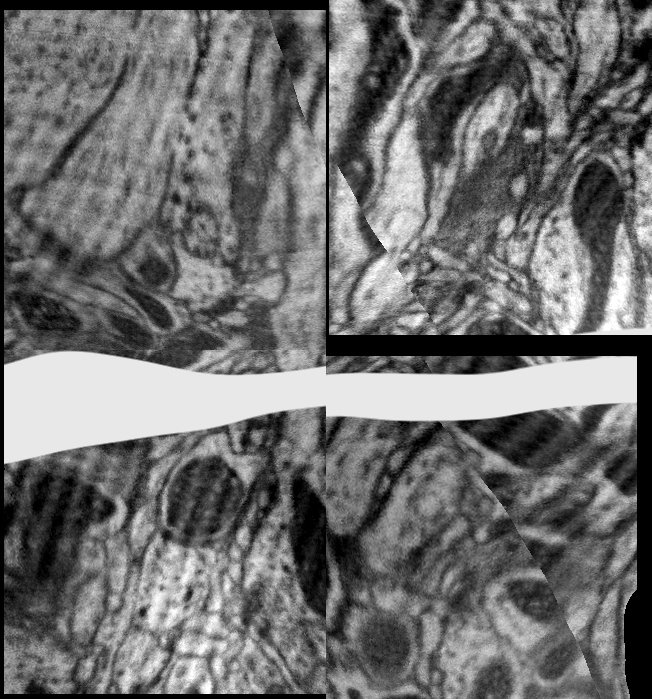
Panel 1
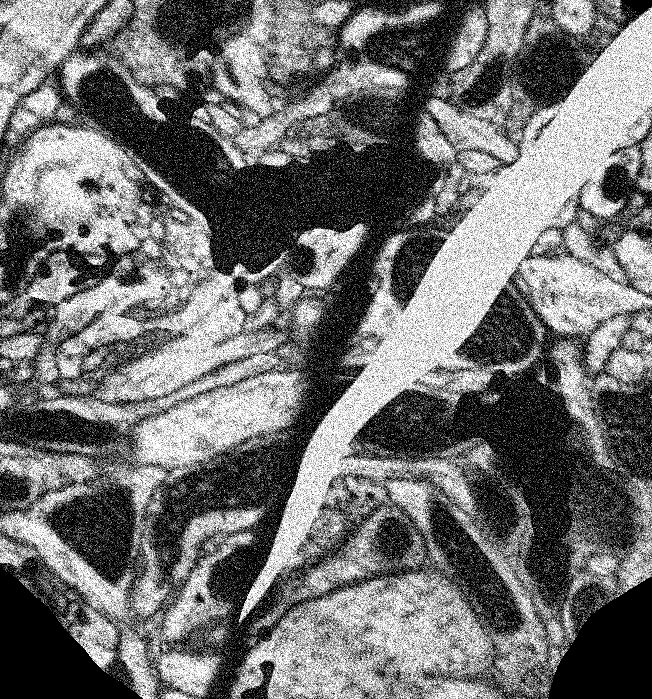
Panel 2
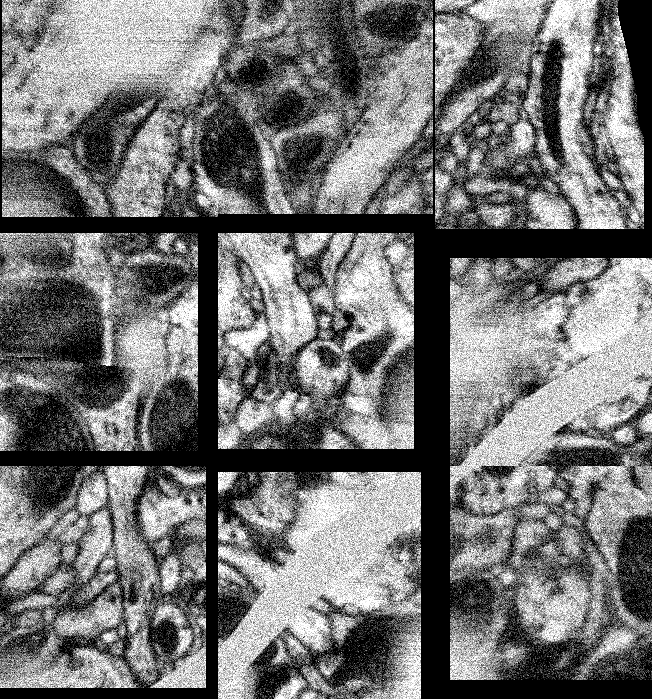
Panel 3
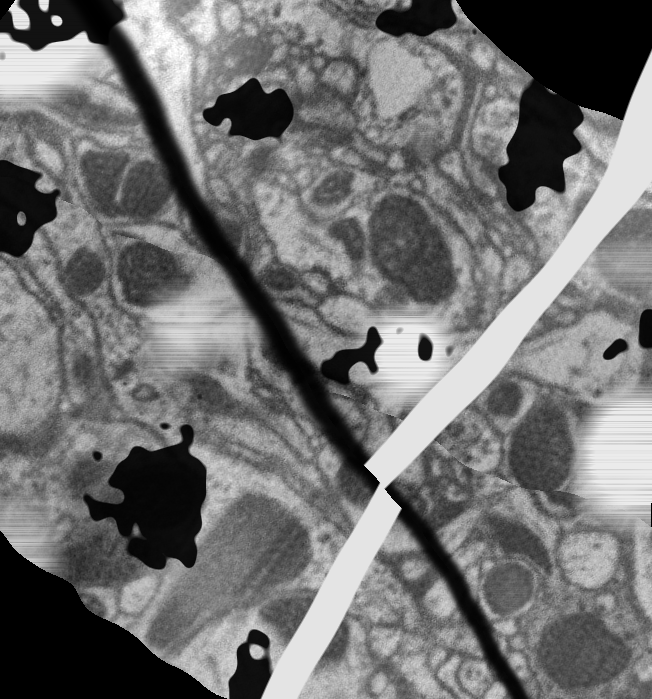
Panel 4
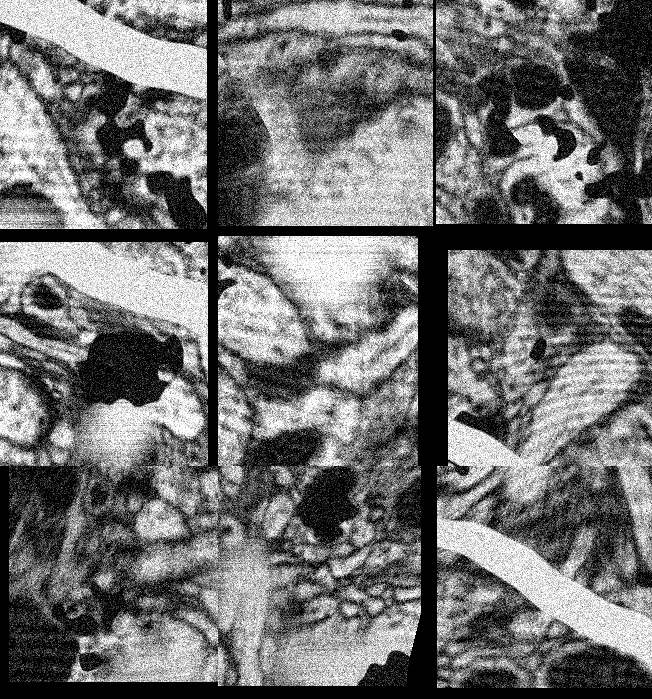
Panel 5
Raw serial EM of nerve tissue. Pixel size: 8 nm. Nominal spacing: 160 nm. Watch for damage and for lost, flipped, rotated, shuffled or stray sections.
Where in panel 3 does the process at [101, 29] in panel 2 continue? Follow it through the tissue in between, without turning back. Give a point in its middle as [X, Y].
[648, 466]

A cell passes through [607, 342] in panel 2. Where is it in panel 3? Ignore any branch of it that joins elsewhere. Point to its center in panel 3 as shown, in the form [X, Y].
[99, 539]

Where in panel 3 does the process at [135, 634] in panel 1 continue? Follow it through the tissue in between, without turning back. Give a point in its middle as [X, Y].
[106, 611]

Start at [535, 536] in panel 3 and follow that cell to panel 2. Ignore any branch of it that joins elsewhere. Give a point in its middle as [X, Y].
[235, 75]

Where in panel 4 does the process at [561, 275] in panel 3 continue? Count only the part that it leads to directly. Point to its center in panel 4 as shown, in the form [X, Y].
[340, 75]

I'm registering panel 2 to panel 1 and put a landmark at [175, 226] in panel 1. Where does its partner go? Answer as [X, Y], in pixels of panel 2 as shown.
[349, 539]

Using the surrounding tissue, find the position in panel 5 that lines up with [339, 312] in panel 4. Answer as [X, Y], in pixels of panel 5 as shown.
[155, 514]

